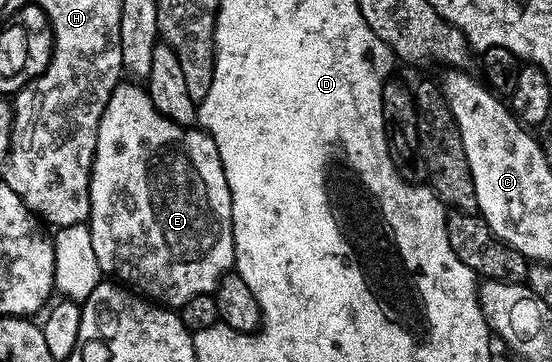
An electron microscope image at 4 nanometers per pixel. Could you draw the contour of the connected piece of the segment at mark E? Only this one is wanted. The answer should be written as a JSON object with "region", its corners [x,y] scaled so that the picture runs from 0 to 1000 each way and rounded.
{"region":[[[246,227],[212,232],[210,246],[199,260],[199,282],[192,282],[192,304],[178,348],[178,392],[163,481],[163,591],[156,616],[163,635],[163,669],[170,669],[170,713],[178,713],[183,754],[259,812],[266,826],[313,856],[322,856],[359,812],[389,809],[395,779],[409,754],[422,749],[428,727],[428,682],[420,644],[420,539],[388,381],[361,351],[319,343],[308,326],[301,326],[268,268],[266,240]]]}

